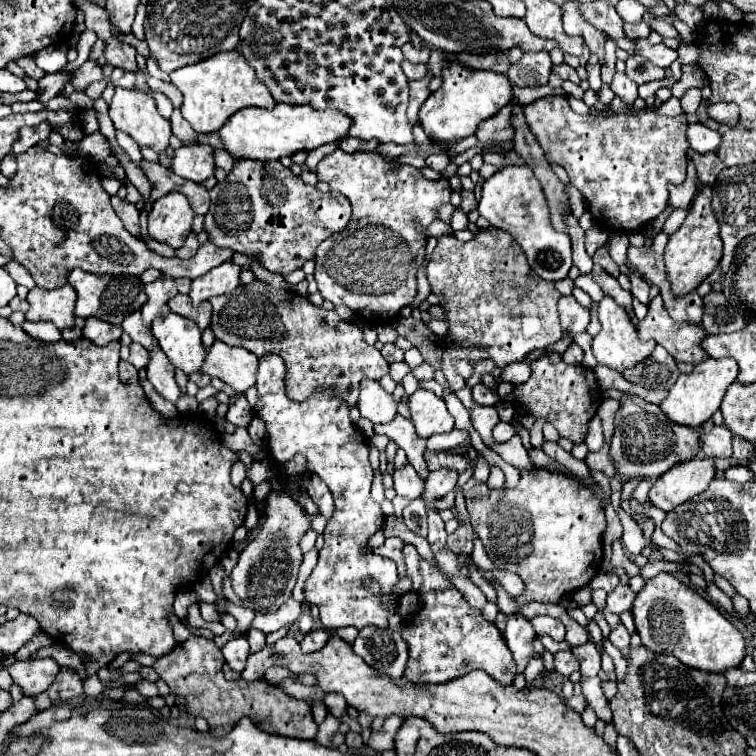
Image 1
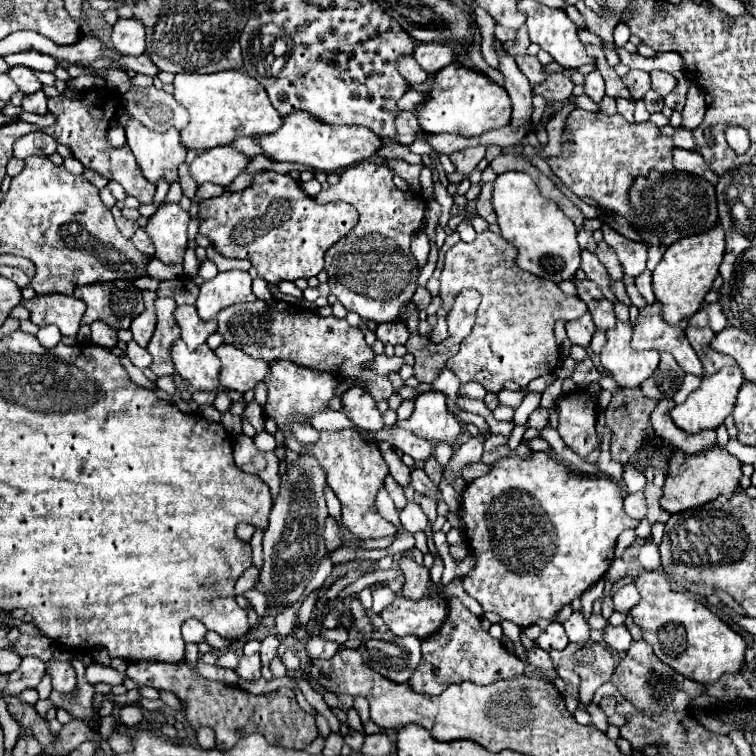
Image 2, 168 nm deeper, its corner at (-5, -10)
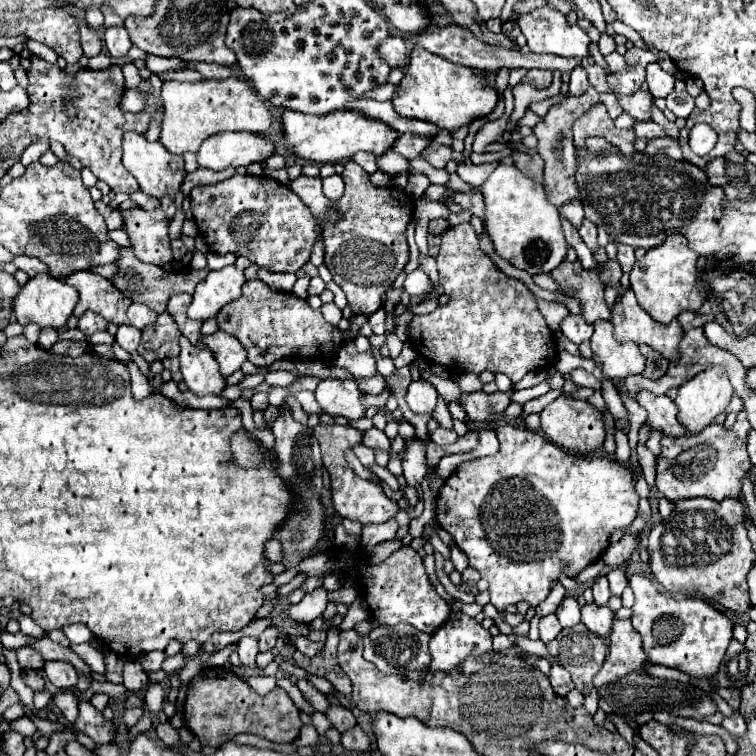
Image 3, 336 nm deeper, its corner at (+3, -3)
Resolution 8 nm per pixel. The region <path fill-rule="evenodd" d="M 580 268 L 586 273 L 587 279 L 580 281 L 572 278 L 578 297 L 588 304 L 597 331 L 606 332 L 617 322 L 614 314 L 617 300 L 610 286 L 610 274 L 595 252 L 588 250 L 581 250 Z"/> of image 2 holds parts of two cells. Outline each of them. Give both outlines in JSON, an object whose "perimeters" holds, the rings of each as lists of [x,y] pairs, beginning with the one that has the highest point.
{"perimeters":[[[[581,250],[580,268],[586,273],[586,277],[589,281],[593,281],[593,283],[598,286],[598,289],[602,291],[606,299],[613,301],[613,303],[617,302],[610,286],[612,281],[610,274],[606,267],[604,267],[604,264],[598,260],[598,256],[595,255],[595,252]]],[[[574,277],[572,281],[577,289],[578,297],[588,304],[588,310],[597,331],[606,332],[611,327],[615,327],[617,322],[614,314],[615,303],[606,299],[598,286],[588,278],[580,281]]]]}

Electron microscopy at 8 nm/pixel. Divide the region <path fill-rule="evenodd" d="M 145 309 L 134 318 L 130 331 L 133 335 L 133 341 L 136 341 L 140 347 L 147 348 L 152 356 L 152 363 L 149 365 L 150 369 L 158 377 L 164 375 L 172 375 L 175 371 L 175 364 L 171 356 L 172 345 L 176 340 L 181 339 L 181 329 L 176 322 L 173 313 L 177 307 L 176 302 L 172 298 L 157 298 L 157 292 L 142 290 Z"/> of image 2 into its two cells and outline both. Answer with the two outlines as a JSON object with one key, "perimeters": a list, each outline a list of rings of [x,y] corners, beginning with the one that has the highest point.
{"perimeters":[[[[142,290],[142,296],[145,309],[138,317],[133,319],[129,330],[132,332],[133,341],[136,341],[140,347],[147,348],[157,325],[155,311],[157,292]]],[[[156,298],[155,311],[157,325],[147,346],[152,356],[150,369],[158,377],[172,375],[175,364],[171,356],[172,345],[181,339],[181,329],[173,313],[177,307],[172,298]]]]}

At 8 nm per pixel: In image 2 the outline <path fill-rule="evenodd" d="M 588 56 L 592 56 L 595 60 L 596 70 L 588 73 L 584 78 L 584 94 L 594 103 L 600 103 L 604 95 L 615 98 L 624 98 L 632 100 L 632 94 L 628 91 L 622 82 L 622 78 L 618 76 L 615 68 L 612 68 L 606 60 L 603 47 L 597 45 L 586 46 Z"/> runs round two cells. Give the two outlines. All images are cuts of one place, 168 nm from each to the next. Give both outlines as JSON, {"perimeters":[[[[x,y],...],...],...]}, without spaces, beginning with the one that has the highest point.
{"perimeters":[[[[588,45],[586,46],[586,52],[588,52],[588,56],[594,58],[596,71],[599,71],[600,75],[604,78],[605,95],[615,98],[624,98],[635,102],[635,99],[632,98],[632,94],[622,82],[622,78],[616,73],[615,68],[612,68],[610,64],[608,64],[603,47]]],[[[592,71],[584,78],[584,94],[594,103],[600,103],[605,95],[605,82],[599,71]]]]}

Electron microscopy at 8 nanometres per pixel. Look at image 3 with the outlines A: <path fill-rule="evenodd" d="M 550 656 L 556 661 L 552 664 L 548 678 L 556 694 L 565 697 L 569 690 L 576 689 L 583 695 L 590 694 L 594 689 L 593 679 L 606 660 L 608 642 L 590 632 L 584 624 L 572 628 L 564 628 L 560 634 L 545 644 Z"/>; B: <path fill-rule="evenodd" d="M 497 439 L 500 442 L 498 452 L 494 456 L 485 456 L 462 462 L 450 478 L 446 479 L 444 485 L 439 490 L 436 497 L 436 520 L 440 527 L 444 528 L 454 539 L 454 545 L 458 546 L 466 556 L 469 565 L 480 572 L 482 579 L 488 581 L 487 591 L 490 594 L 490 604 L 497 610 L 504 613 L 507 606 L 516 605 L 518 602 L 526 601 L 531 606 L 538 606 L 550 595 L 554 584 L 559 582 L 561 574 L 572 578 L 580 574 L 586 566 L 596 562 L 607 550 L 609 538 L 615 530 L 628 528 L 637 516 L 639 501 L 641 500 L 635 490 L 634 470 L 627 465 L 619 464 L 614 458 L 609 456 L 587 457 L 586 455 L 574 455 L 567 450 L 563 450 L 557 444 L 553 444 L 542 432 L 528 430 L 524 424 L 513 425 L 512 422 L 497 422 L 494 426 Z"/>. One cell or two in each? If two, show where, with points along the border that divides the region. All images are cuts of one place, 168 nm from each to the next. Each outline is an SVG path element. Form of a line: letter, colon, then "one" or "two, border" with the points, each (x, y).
A: two, border (556, 663), (559, 663), (570, 674), (575, 688)
B: one

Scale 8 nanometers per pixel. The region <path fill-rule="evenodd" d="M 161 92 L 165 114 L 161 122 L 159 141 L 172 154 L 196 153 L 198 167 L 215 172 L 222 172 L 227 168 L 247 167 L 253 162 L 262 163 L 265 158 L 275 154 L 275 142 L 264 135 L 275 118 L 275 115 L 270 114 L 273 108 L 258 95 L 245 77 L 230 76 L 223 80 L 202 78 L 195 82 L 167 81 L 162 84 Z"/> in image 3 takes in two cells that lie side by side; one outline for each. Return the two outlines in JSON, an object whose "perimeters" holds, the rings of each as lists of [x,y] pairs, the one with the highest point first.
{"perimeters":[[[[243,76],[223,80],[202,78],[195,82],[167,81],[162,84],[161,92],[165,114],[159,141],[172,154],[195,153],[206,138],[222,132],[265,134],[275,118],[270,114],[273,108]]],[[[222,132],[206,138],[195,153],[198,167],[222,172],[253,162],[262,163],[275,154],[275,142],[264,134]]]]}

